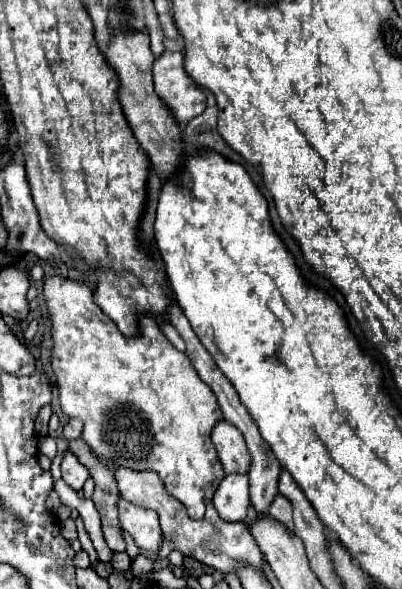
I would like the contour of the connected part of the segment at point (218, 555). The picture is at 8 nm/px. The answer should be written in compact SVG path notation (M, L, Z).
M115 464L113 472L115 472L119 492L125 500L153 508L159 514L161 530L163 530L163 536L165 536L159 558L167 558L171 550L179 550L183 556L195 558L195 560L199 560L207 566L213 566L219 572L233 572L233 564L237 560L249 560L249 564L257 564L259 568L263 568L263 554L259 552L259 546L255 544L251 532L245 528L243 522L235 524L235 522L221 520L211 502L207 502L205 516L201 520L193 520L193 518L187 516L185 506L165 492L165 486L161 484L157 474L137 472L137 470L125 468L121 464Z

